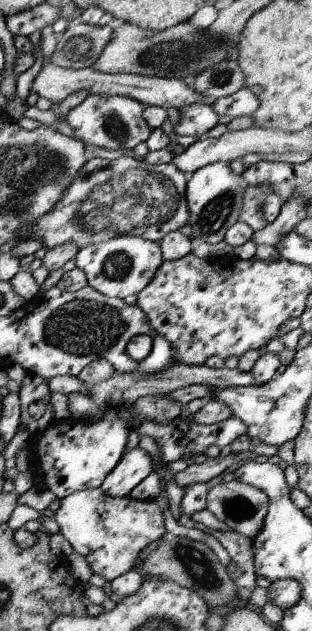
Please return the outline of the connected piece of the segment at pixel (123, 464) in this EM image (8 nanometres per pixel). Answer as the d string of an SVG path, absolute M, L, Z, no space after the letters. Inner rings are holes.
M137 447L124 453L120 462L106 476L99 488L108 496L122 498L128 496L152 471L150 456Z

